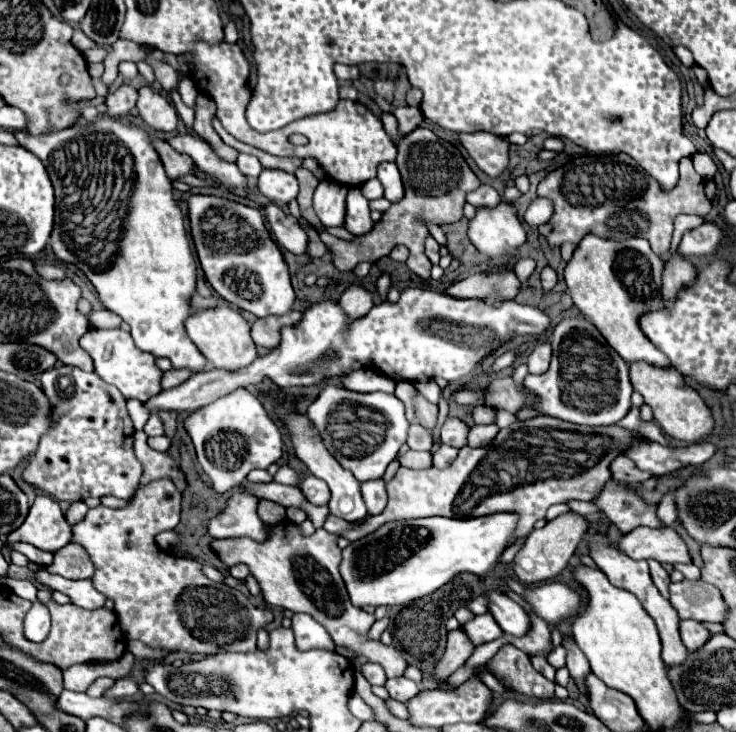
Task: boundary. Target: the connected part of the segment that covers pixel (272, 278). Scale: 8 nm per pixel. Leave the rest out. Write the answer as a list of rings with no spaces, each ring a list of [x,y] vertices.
[[[191,194],[187,204],[195,250],[205,278],[213,290],[229,304],[235,304],[237,308],[247,310],[257,318],[283,316],[291,312],[295,292],[291,288],[289,270],[265,226],[261,210],[225,198],[201,194]]]

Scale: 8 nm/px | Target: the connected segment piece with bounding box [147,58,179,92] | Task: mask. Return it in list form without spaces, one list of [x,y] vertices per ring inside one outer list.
[[[149,58],[147,62],[151,64],[151,68],[153,68],[153,72],[155,72],[155,78],[157,78],[159,84],[163,84],[163,90],[165,90],[165,92],[169,92],[173,86],[177,86],[177,82],[179,82],[177,72],[175,72],[169,64],[165,64],[165,62],[161,62],[161,60],[155,60],[155,58]]]

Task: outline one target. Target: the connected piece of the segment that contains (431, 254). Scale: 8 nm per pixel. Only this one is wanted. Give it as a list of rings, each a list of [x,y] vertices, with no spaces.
[[[429,236],[427,242],[425,242],[425,254],[427,254],[427,258],[429,258],[433,264],[439,264],[439,248],[441,248],[441,246],[435,242],[435,238]]]

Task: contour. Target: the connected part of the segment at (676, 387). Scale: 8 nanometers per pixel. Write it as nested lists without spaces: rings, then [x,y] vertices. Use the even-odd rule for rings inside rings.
[[[633,362],[629,364],[629,378],[633,388],[645,398],[645,404],[651,406],[653,416],[665,434],[683,442],[697,442],[713,430],[713,416],[703,398],[685,384],[685,378],[681,378],[675,368],[659,368],[647,362]]]

